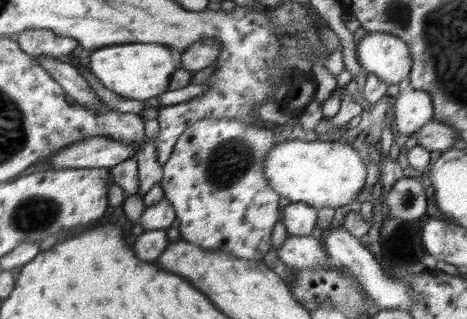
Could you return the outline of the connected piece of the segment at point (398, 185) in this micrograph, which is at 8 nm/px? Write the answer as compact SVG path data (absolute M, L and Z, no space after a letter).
M412 177L398 179L382 193L387 216L411 223L427 216L427 196L421 181Z

